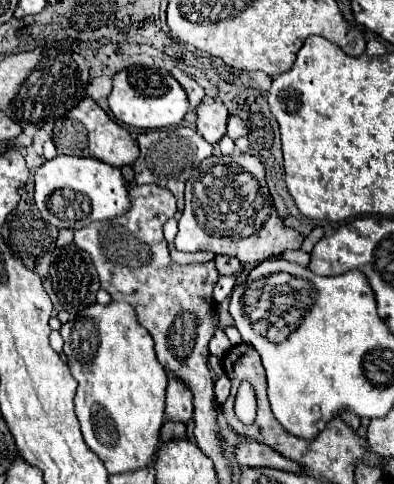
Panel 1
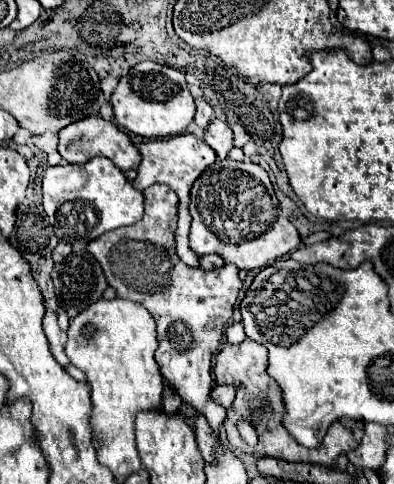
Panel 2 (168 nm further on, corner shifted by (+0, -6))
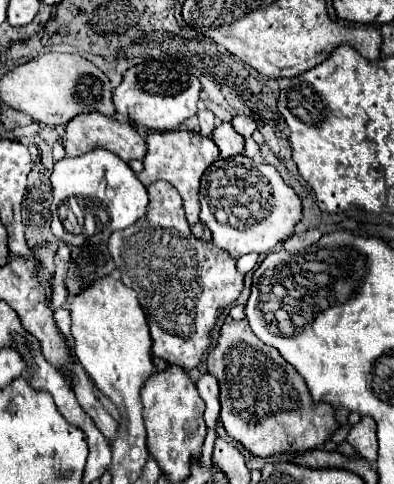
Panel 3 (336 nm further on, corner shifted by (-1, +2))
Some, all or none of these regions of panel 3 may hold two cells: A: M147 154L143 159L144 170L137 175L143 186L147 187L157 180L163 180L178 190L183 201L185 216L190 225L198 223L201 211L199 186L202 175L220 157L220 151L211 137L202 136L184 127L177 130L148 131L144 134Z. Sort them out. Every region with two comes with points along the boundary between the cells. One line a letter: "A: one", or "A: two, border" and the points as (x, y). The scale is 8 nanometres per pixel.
A: one

